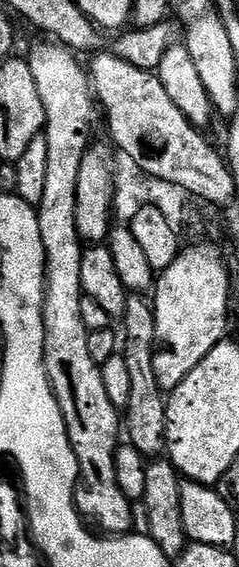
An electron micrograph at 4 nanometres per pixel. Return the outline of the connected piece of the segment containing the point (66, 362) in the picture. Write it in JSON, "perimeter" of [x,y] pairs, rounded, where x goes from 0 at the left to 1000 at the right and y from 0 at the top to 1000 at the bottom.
{"perimeter":[[[218,69],[176,71],[176,79],[142,83],[126,93],[113,93],[113,106],[130,118],[130,132],[146,132],[146,153],[163,153],[163,175],[180,175],[180,196],[188,198],[188,224],[180,240],[197,245],[197,325],[180,335],[180,351],[167,362],[151,363],[155,384],[163,386],[163,407],[180,422],[180,443],[188,444],[188,540],[180,541],[180,577],[188,578],[188,653],[205,663],[205,679],[222,686],[230,704],[247,711],[247,725],[272,741],[272,751],[289,762],[289,780],[314,795],[314,810],[322,811],[322,845],[305,857],[305,885],[322,889],[322,901],[343,914],[393,919],[406,926],[427,926],[435,938],[456,944],[523,944],[544,938],[540,933],[556,926],[556,891],[540,885],[540,877],[523,871],[523,862],[506,857],[506,848],[490,843],[490,776],[510,776],[515,771],[515,743],[498,734],[498,725],[464,711],[464,702],[448,698],[448,688],[431,684],[431,661],[423,647],[397,640],[397,633],[381,633],[381,626],[364,619],[364,598],[372,596],[372,580],[347,570],[347,541],[339,540],[339,487],[331,485],[331,464],[339,462],[339,448],[347,444],[347,427],[331,407],[314,400],[314,337],[331,330],[331,295],[347,287],[347,273],[381,261],[372,240],[389,235],[389,185],[397,192],[397,166],[385,148],[372,141],[372,131],[360,116],[331,109],[326,95],[305,88],[285,86]]]}

